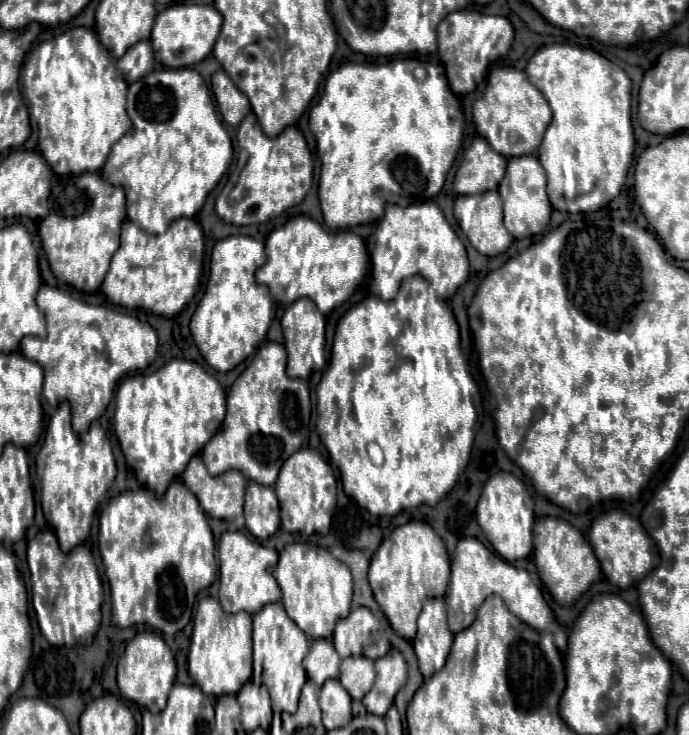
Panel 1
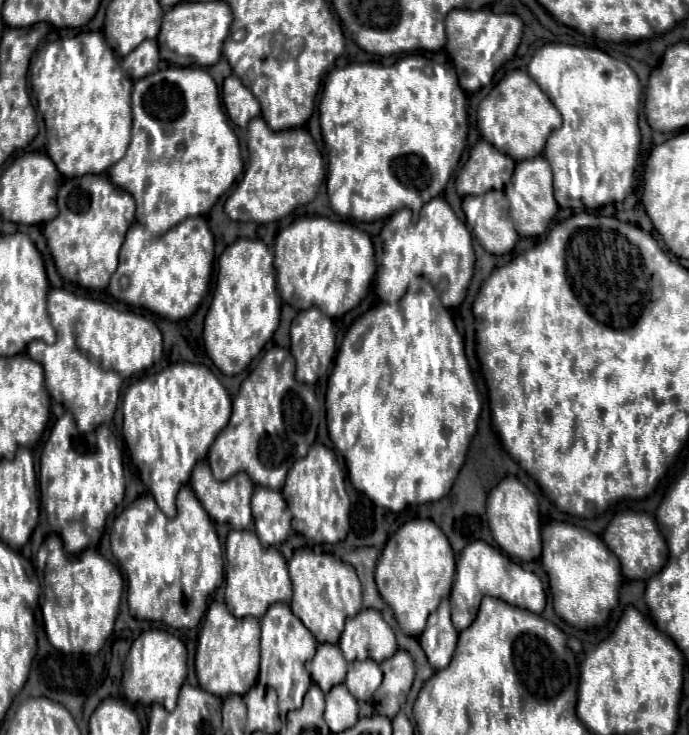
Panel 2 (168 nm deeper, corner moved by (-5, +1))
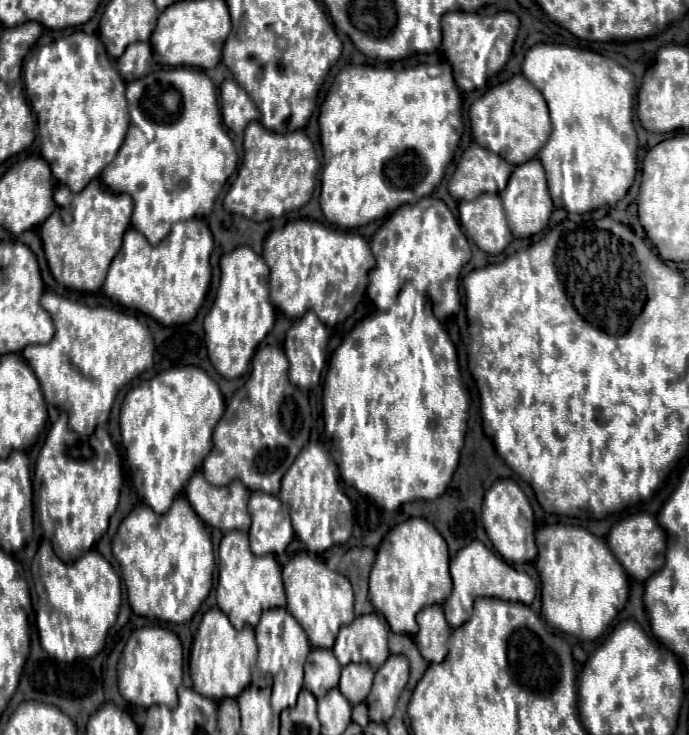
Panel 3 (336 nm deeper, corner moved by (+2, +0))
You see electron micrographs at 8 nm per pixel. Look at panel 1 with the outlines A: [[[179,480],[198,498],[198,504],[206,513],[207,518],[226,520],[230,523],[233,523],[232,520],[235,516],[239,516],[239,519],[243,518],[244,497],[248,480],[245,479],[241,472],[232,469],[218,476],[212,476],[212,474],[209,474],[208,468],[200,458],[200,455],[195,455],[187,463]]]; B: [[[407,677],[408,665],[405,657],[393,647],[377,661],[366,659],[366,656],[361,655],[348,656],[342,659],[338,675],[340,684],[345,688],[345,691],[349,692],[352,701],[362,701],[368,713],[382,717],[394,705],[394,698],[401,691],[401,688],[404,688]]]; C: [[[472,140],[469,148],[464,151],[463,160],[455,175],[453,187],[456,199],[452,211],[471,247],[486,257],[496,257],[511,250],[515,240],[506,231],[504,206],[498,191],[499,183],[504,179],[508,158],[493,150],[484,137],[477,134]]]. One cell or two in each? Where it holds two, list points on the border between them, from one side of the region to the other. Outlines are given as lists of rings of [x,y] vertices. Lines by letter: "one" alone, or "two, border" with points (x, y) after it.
A: one
B: two, border (374, 661), (375, 677), (372, 686), (361, 698), (362, 700)
C: two, border (497, 191), (492, 189), (478, 194), (456, 195)

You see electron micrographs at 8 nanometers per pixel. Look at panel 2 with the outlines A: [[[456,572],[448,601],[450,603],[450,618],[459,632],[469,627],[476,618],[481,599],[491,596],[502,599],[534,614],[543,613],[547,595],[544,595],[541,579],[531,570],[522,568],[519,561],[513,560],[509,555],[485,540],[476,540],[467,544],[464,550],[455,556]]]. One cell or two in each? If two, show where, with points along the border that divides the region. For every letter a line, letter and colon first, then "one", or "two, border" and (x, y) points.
A: one

